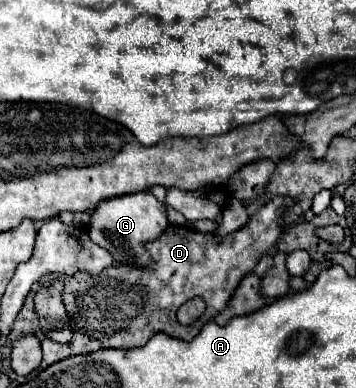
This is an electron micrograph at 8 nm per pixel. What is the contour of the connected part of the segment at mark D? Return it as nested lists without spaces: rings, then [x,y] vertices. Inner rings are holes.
[[[276,196],[272,198],[268,204],[264,204],[248,222],[244,228],[240,228],[234,234],[228,234],[226,238],[216,238],[212,234],[202,234],[202,232],[194,232],[190,226],[168,226],[168,230],[162,232],[160,238],[150,240],[144,244],[144,248],[148,250],[152,264],[148,268],[132,268],[132,266],[110,266],[106,268],[106,272],[102,272],[98,278],[92,278],[88,274],[74,274],[68,276],[64,282],[64,304],[66,304],[66,312],[68,316],[76,322],[74,326],[74,336],[68,344],[58,344],[50,338],[42,338],[42,350],[44,350],[44,360],[46,364],[42,364],[42,368],[64,360],[68,356],[76,356],[76,354],[90,354],[102,348],[134,348],[134,346],[142,346],[146,344],[154,334],[164,332],[172,338],[180,338],[184,342],[190,342],[202,328],[202,324],[210,322],[220,310],[224,310],[226,302],[230,300],[230,294],[234,292],[234,286],[238,286],[238,282],[244,278],[244,274],[248,274],[256,260],[266,254],[278,240],[278,236],[282,234],[282,216],[284,212],[292,206],[290,198],[284,196]],[[192,298],[202,298],[206,302],[206,310],[204,314],[190,326],[182,326],[176,320],[176,310],[192,300]]]

